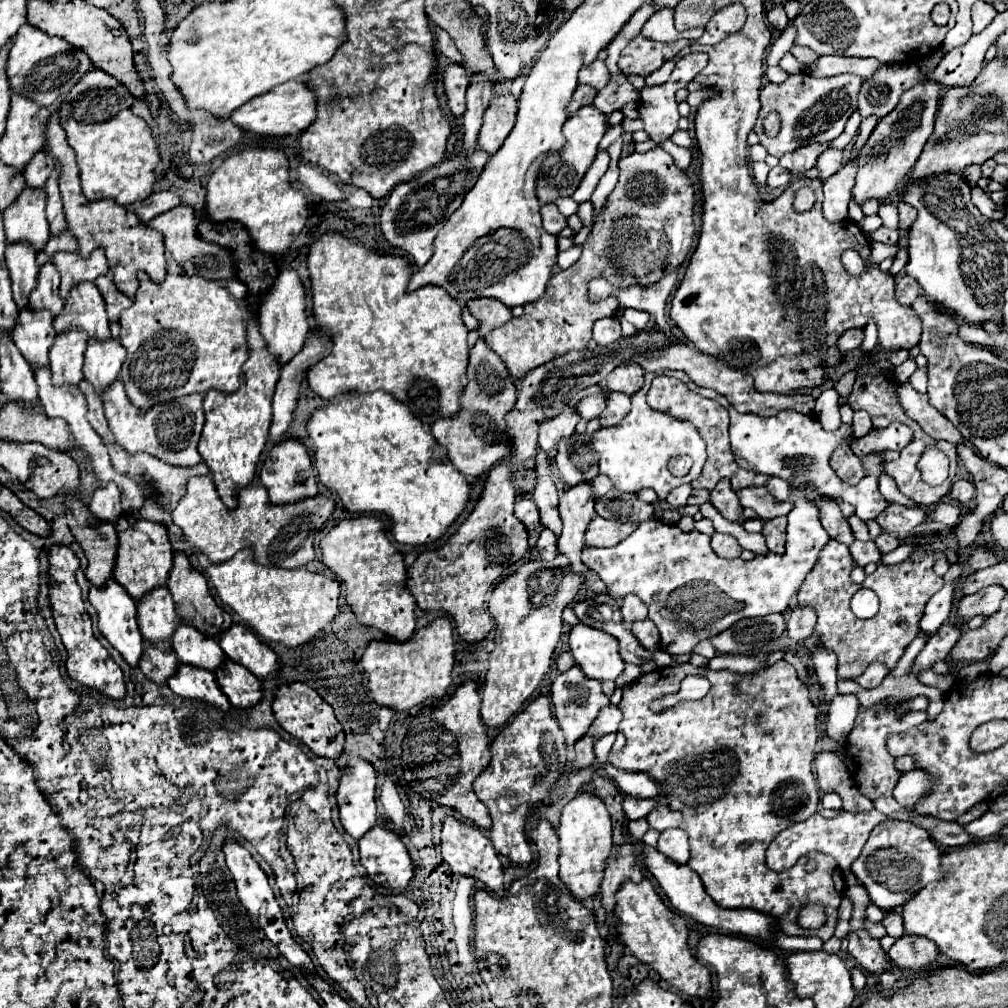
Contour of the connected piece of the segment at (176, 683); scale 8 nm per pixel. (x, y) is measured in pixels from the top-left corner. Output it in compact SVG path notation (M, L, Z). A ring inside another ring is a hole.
M182 664L182 668L178 668L178 676L174 676L168 686L182 698L194 698L212 704L222 712L230 710L228 698L222 694L216 678L210 676L210 672L198 672L196 668L186 668L186 664Z

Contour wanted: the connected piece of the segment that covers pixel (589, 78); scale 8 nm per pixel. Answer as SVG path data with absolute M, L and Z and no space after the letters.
M596 60L594 64L590 64L590 68L582 68L582 76L578 76L578 80L600 92L610 82L610 72L604 60Z

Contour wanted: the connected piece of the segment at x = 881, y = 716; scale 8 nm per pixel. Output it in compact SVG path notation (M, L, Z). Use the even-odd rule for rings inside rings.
M874 704L870 708L858 706L858 716L854 722L854 728L850 730L846 738L844 748L844 762L848 772L852 774L852 780L862 796L876 800L880 796L892 796L892 790L900 778L900 770L894 766L896 758L888 752L886 740L892 732L902 732L912 726L918 726L926 720L926 712L904 712L898 714L898 704Z

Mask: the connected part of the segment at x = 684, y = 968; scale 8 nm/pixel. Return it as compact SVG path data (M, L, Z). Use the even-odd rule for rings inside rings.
M648 878L638 884L626 880L616 890L614 898L616 906L612 914L618 918L618 936L630 950L630 954L640 962L650 964L666 982L670 982L682 994L706 998L710 994L710 972L692 956L688 948L688 928L684 918L664 904L664 900L656 894L654 884Z

